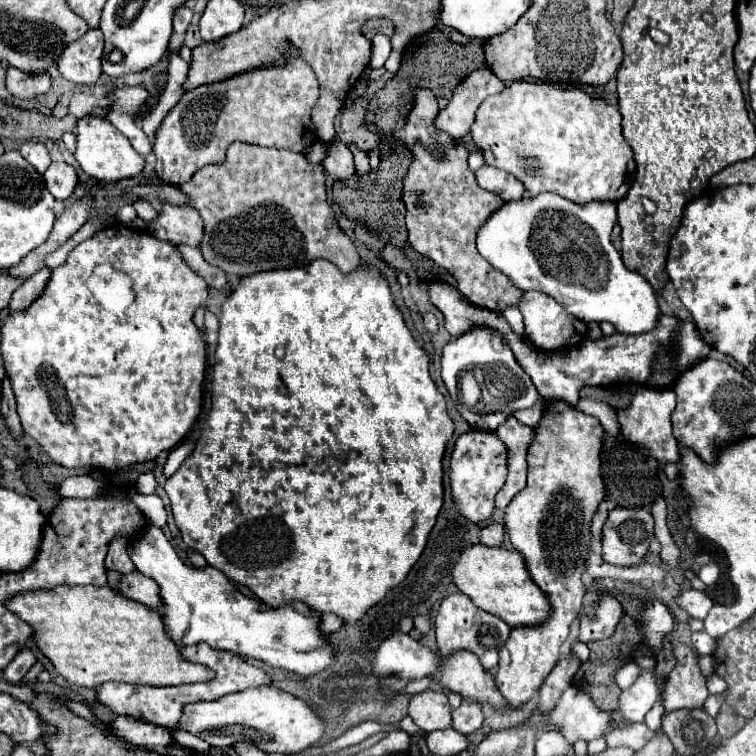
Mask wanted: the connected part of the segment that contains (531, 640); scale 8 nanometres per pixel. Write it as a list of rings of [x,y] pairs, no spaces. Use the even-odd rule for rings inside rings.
[[[545,400],[545,412],[535,426],[535,438],[527,450],[527,488],[523,488],[505,510],[505,530],[517,552],[523,554],[531,580],[545,592],[551,612],[543,624],[513,628],[499,652],[497,688],[517,708],[527,704],[545,676],[557,664],[569,626],[583,614],[587,588],[581,580],[591,546],[591,520],[605,500],[601,478],[605,430],[601,422],[583,414],[563,400]]]

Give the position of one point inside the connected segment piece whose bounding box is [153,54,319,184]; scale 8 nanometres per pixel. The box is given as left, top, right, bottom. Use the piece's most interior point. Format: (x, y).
(271, 106)

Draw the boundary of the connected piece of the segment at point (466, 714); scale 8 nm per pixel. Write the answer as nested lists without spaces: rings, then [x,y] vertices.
[[[463,702],[457,710],[453,710],[453,724],[451,728],[463,736],[479,730],[483,724],[483,712],[479,704]]]

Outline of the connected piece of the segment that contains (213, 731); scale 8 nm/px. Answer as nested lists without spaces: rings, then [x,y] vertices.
[[[259,686],[229,694],[217,700],[187,704],[171,732],[185,730],[203,738],[211,748],[233,748],[239,742],[251,742],[265,752],[303,752],[323,736],[325,726],[315,712],[301,700],[273,686]]]

